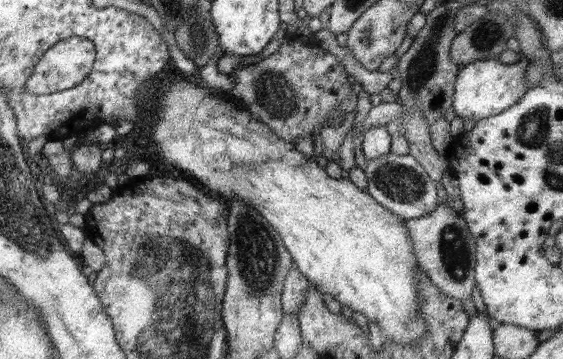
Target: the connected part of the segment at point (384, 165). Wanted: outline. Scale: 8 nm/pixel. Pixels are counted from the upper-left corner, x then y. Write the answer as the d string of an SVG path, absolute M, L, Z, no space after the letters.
M389 152L384 156L379 156L374 160L368 159L368 165L363 170L367 176L368 194L374 197L376 202L379 202L384 208L390 210L394 214L397 214L400 218L415 219L430 214L441 202L441 187L434 182L429 174L425 171L425 168L412 156L412 155L398 155L393 152Z

